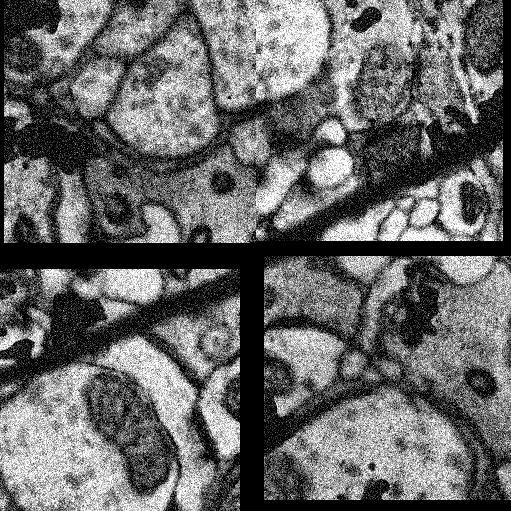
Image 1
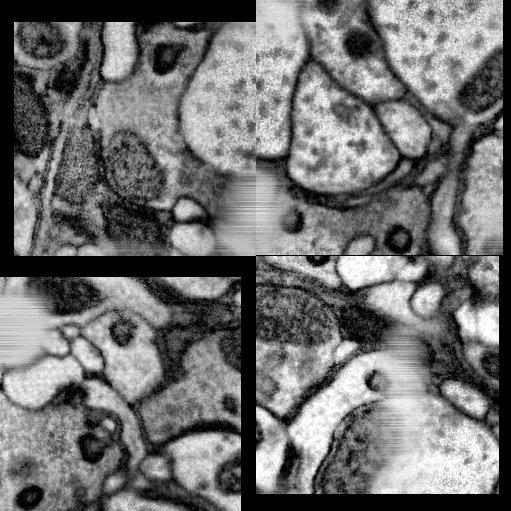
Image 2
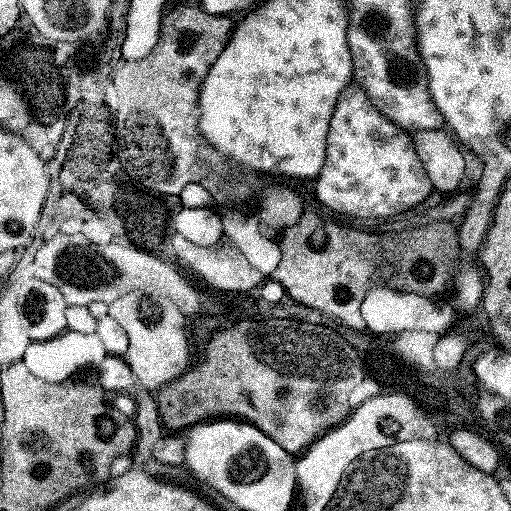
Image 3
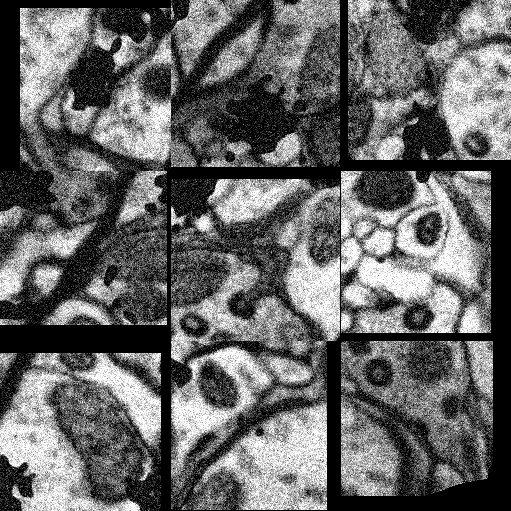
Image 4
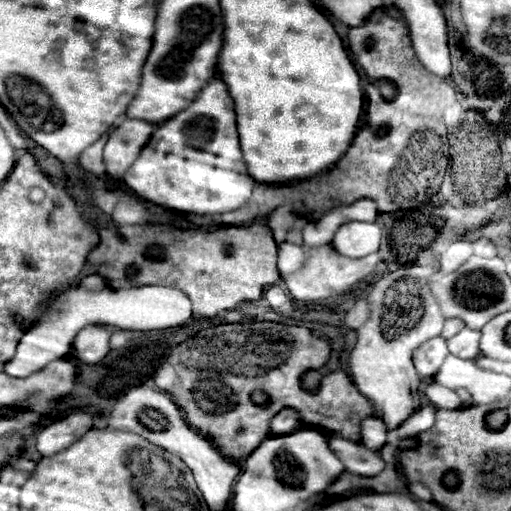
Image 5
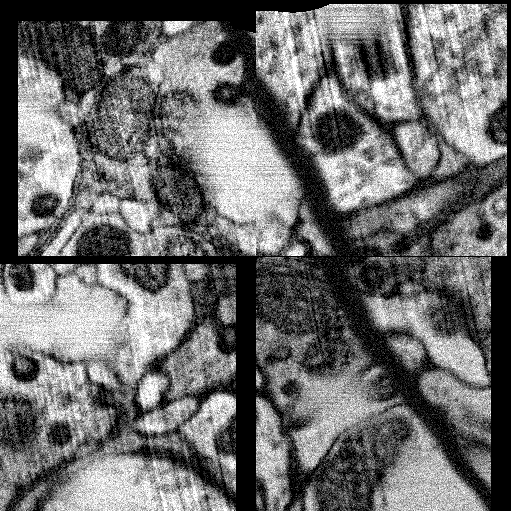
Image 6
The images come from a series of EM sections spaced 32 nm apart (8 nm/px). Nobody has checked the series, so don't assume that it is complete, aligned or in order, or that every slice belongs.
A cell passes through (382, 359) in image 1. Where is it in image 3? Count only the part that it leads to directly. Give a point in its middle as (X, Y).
(121, 465)

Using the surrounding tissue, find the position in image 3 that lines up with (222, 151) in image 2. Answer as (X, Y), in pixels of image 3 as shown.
(236, 140)

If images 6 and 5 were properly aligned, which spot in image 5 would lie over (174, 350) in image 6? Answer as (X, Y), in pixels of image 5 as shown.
(360, 394)

